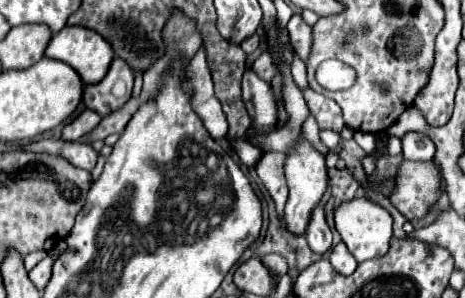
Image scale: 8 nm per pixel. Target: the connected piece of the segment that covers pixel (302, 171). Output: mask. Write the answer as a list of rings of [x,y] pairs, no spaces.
[[[301,137],[299,145],[289,153],[285,161],[285,177],[287,177],[287,187],[289,187],[289,199],[285,205],[285,221],[287,221],[287,231],[301,235],[307,229],[307,223],[311,219],[311,211],[317,207],[319,199],[323,197],[323,191],[327,189],[327,167],[325,159]]]

